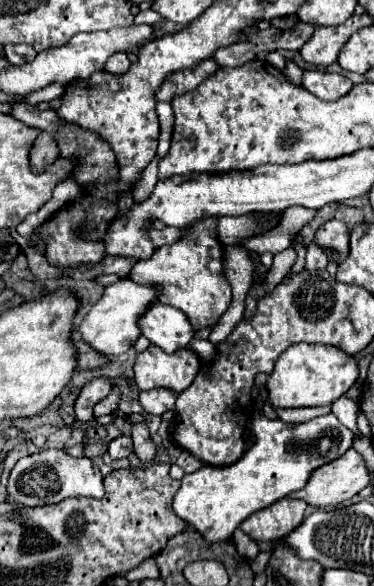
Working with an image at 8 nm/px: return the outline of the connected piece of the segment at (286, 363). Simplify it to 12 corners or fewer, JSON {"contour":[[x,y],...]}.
{"contour":[[296,344],[266,390],[274,408],[326,406],[358,378],[336,346]]}

